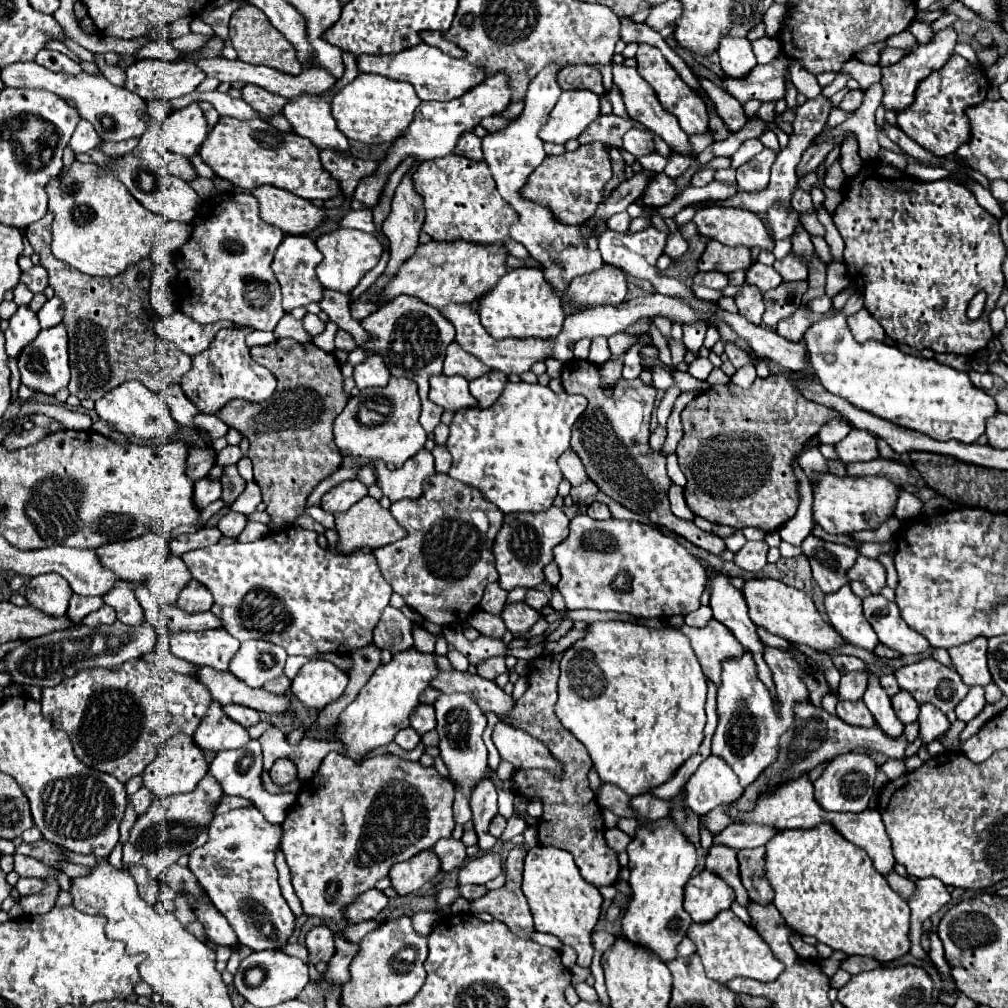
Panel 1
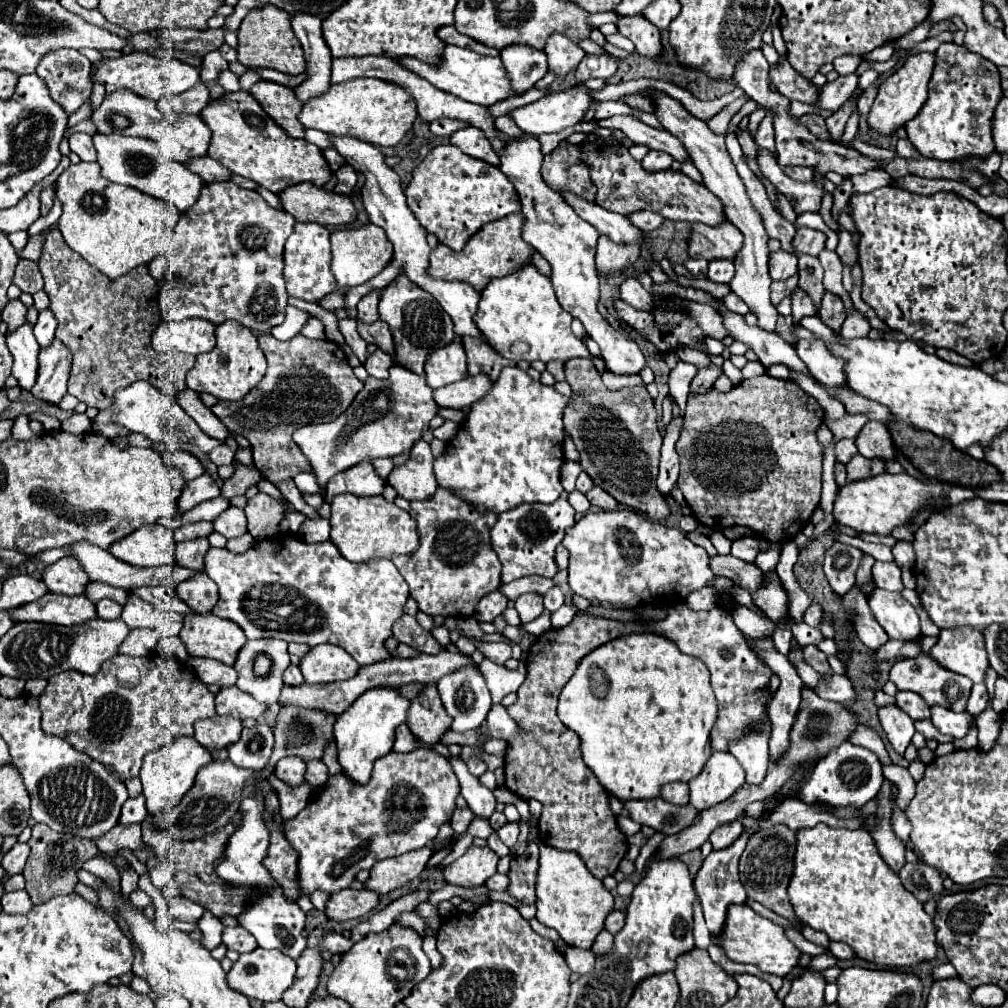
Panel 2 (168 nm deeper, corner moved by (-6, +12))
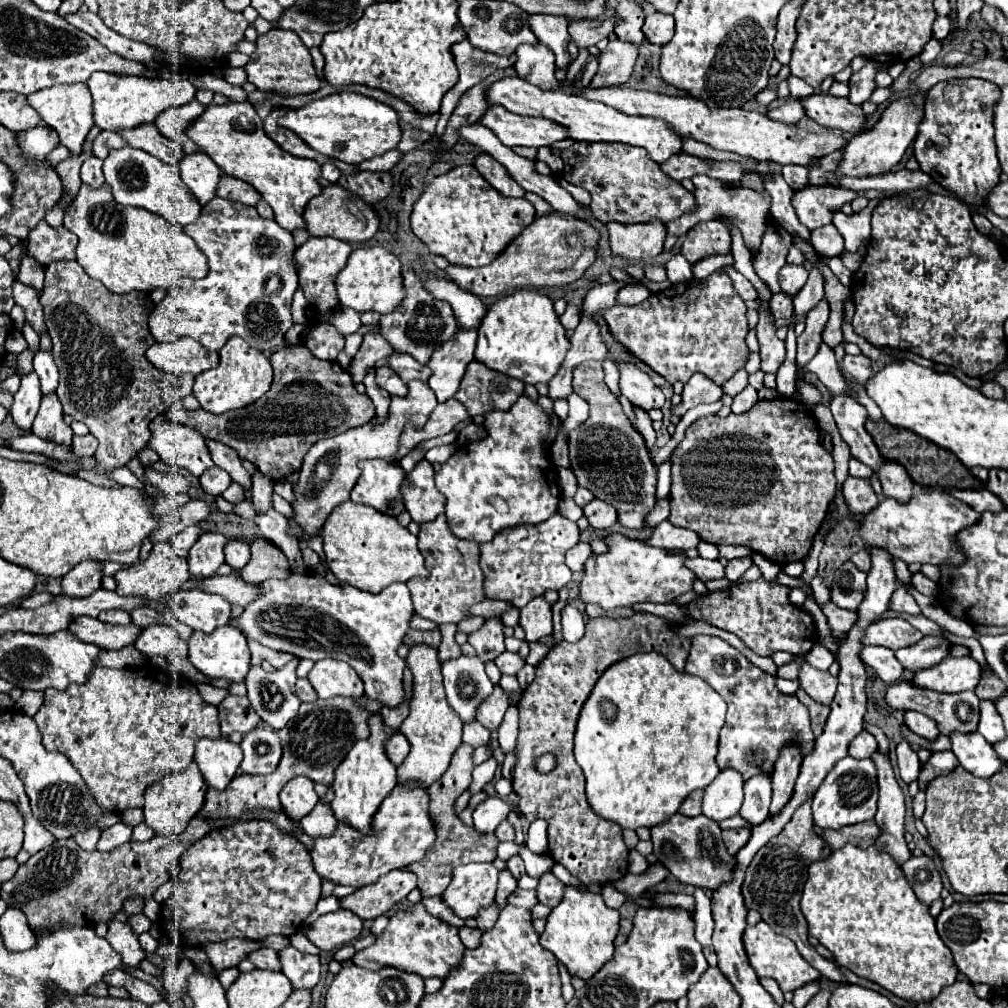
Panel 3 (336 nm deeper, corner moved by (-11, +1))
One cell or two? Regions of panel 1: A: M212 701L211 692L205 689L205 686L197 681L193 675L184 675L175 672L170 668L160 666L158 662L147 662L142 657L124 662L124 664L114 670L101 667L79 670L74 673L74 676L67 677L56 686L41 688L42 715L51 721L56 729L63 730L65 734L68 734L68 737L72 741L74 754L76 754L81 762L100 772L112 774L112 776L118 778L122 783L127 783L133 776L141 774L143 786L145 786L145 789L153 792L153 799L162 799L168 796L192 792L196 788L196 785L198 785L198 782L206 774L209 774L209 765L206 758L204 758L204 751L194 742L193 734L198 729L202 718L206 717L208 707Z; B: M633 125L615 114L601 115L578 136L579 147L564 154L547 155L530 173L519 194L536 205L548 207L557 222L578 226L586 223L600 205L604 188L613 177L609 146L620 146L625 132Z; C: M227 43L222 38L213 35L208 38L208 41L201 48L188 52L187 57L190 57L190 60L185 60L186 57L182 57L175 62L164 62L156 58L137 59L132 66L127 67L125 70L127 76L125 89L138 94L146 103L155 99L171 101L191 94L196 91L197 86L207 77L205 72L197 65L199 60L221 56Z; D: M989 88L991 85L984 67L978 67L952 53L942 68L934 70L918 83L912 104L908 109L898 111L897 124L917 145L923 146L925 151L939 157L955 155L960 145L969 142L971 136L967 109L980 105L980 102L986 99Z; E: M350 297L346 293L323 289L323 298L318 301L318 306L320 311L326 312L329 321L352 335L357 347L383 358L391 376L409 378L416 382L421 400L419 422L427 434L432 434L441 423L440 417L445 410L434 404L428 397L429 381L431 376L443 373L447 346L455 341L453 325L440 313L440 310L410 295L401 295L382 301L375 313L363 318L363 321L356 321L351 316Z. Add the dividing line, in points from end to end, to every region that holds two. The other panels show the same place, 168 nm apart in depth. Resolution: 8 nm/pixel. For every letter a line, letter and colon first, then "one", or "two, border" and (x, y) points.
A: two, border (192, 736), (185, 732), (174, 733), (157, 750), (156, 755), (145, 766), (141, 774)
B: two, border (579, 145), (597, 140), (608, 147)
C: one
D: one
E: two, border (359, 321), (359, 325), (370, 336), (361, 347)

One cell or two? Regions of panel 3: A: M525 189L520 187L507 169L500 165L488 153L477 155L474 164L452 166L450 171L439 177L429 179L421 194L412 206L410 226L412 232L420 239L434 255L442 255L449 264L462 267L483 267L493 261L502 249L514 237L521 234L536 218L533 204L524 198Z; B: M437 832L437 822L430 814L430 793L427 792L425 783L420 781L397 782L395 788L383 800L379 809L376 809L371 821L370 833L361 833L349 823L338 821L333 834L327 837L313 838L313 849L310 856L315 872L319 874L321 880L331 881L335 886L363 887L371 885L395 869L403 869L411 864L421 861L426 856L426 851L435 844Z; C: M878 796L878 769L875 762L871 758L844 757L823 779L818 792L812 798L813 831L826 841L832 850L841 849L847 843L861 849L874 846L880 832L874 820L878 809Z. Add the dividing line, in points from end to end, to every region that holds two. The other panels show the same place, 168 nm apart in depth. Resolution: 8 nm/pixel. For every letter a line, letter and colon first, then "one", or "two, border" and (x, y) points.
A: two, border (474, 164), (474, 168), (499, 192), (506, 196), (523, 198)
B: one
C: two, border (873, 819), (870, 818), (858, 823), (847, 824), (837, 829), (814, 825)

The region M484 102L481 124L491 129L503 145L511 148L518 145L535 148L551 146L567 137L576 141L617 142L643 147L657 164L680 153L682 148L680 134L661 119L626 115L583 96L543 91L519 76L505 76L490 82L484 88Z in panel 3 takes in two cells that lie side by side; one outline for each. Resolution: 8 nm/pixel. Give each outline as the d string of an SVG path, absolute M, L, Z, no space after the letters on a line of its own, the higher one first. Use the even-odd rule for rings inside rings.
M505 76L490 82L484 88L485 108L501 106L516 115L545 117L570 129L570 138L576 141L617 142L643 147L652 161L660 164L681 152L680 134L665 121L654 117L626 115L609 105L583 96L568 95L561 91L543 91L519 76Z
M501 106L485 108L480 122L491 129L503 145L511 148L518 145L535 148L551 146L570 136L566 125L545 117L516 115Z

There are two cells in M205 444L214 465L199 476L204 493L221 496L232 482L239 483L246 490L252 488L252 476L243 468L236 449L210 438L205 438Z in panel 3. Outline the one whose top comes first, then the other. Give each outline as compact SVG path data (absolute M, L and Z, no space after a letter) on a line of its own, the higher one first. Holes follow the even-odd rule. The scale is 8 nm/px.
M205 438L205 444L211 452L213 464L226 469L231 475L232 482L239 483L246 490L252 488L252 476L243 468L236 449L210 438Z
M218 465L206 469L203 475L199 476L199 481L204 493L213 496L221 496L232 484L230 473L227 473L226 469L219 468Z

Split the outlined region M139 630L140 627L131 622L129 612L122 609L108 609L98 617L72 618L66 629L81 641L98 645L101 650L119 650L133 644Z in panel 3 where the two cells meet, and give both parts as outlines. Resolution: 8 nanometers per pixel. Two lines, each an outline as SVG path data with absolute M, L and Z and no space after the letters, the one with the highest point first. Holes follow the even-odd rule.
M122 609L102 611L96 618L110 625L124 626L128 625L128 623L132 623L129 612Z
M88 615L72 618L66 629L81 641L98 645L101 650L119 650L133 644L139 630L140 627L134 623L110 625Z

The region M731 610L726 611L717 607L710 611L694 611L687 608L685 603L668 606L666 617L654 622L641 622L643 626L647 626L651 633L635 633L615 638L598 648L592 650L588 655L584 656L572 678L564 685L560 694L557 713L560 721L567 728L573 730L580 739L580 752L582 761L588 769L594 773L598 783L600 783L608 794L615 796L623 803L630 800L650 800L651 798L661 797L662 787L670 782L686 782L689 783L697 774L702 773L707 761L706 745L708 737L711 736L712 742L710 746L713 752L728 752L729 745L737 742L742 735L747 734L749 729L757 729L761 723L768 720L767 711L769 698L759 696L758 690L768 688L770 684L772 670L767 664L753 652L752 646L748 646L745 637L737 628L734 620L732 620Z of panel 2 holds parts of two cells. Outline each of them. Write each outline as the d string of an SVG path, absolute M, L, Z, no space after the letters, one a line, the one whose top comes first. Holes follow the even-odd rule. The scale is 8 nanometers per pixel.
M685 603L668 606L666 617L654 622L641 622L651 633L668 637L687 656L700 658L711 674L711 686L717 698L719 712L711 731L713 752L728 752L729 745L737 742L749 729L757 729L768 720L769 698L759 696L758 690L768 688L772 670L748 646L745 637L732 620L731 610L717 607L710 611L694 611Z
M635 633L620 636L620 638L615 638L596 650L592 650L578 662L574 675L564 685L557 704L558 718L580 739L580 752L584 765L594 773L598 783L604 787L608 794L615 796L623 803L630 800L650 800L661 797L662 787L666 784L670 782L689 783L697 774L702 773L709 760L706 754L706 745L718 712L717 698L711 686L711 674L706 665L700 658L682 654L682 651L678 650L678 646L671 642L668 637L656 633Z

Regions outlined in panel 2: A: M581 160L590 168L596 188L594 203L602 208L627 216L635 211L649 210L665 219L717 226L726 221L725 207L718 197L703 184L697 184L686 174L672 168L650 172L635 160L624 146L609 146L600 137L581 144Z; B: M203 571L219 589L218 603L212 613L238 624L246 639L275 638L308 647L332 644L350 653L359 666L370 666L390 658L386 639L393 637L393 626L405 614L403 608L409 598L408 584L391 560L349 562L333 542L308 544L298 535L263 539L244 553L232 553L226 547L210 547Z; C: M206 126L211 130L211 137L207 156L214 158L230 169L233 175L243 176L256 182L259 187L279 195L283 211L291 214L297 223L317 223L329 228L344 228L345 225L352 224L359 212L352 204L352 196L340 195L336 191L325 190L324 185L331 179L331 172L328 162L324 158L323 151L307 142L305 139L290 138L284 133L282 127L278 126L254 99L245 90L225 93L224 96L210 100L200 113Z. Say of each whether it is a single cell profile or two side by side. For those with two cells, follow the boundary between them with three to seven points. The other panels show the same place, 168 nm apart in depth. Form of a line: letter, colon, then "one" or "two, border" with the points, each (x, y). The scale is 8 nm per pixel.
A: one
B: one
C: two, border (322, 187), (310, 181), (302, 181), (286, 187), (279, 195)

